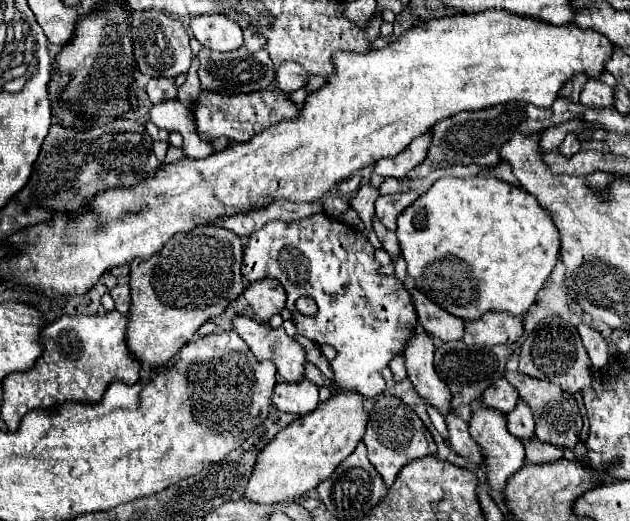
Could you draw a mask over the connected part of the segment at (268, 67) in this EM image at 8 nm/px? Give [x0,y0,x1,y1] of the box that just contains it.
[199,46,275,92]

